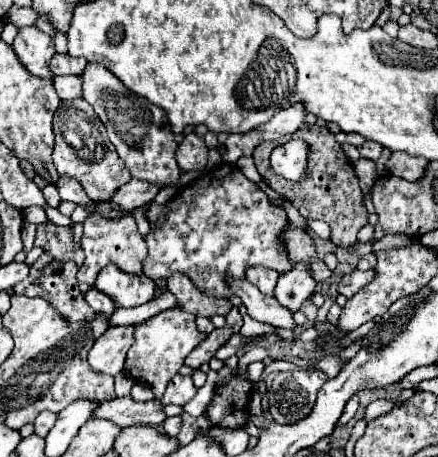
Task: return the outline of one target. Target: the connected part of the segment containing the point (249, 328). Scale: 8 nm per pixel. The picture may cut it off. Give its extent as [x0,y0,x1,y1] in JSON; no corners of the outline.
[240,314,276,337]

